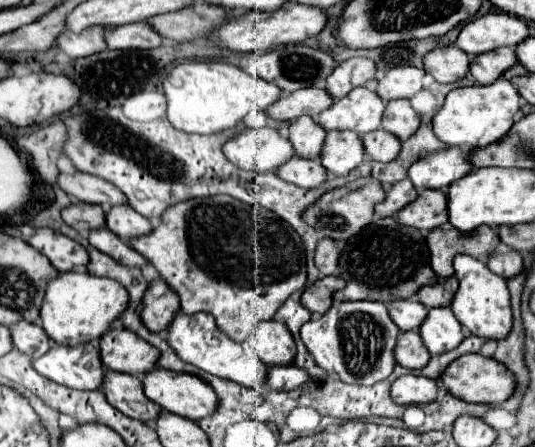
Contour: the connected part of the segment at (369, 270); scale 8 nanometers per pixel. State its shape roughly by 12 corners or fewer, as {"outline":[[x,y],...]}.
{"outline":[[380,218],[342,250],[336,302],[412,298],[440,280],[426,236]]}

